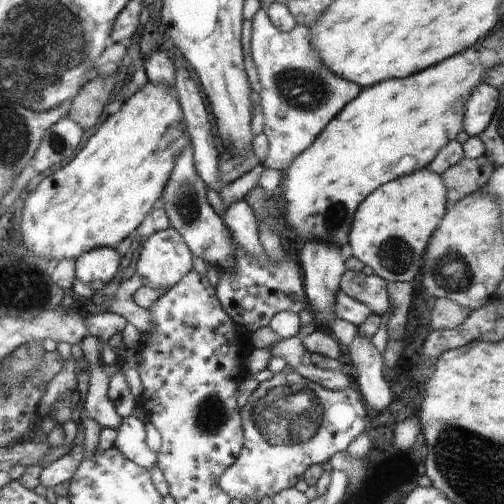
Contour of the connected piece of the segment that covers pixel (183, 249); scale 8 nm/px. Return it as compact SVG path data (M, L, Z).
M171 226L156 231L145 242L136 264L137 274L148 288L169 289L192 270L192 251Z

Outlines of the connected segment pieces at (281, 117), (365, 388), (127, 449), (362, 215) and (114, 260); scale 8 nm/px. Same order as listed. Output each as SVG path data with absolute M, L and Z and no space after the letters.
M259 9L251 20L251 57L262 84L259 103L265 118L263 133L269 142L263 163L268 169L284 172L326 130L342 108L358 96L361 88L359 84L333 74L321 61L311 43L311 28L297 24L285 33L272 24L264 9Z
M357 333L357 337L349 346L349 351L351 360L354 366L356 366L358 373L358 378L356 378L356 380L358 380L359 392L362 394L363 400L368 406L369 411L372 409L378 413L385 411L388 407L390 407L393 392L391 391L391 386L383 376L383 355L376 350L376 348L372 345L371 340L362 338L359 333Z
M126 417L117 428L117 437L113 444L128 460L137 465L152 470L159 463L156 451L150 450L146 444L146 430L138 418Z
M430 167L404 175L400 180L391 180L392 184L384 183L380 192L372 191L368 195L368 204L356 211L356 224L351 224L353 256L356 256L364 266L373 268L376 275L387 283L414 283L414 278L420 272L420 258L425 254L424 248L434 230L439 228L446 212L446 187L440 174L430 170Z
M95 248L80 256L75 260L75 278L94 291L101 290L120 268L121 254L118 254L118 251L117 248Z

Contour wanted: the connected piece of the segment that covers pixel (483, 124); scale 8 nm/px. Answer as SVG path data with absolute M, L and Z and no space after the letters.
M480 83L467 100L467 116L464 130L470 137L479 136L491 123L499 101L499 90L488 83Z

